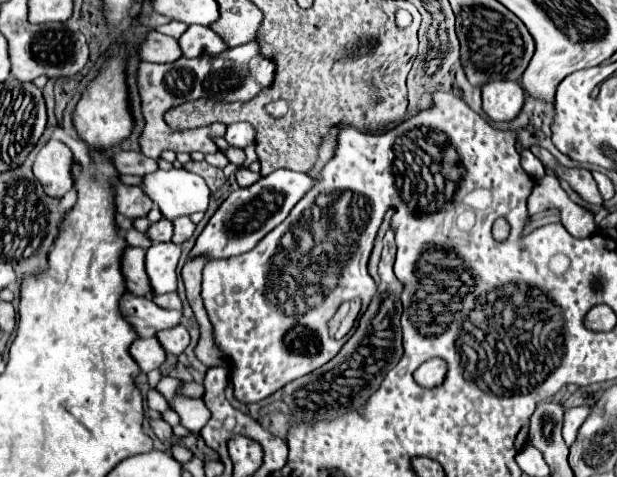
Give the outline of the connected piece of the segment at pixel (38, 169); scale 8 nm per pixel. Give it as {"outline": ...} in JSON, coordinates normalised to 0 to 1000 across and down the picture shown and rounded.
{"outline":[[[81,291],[58,325],[55,371],[68,384],[75,409],[104,413],[117,392],[117,317],[91,291]]]}

